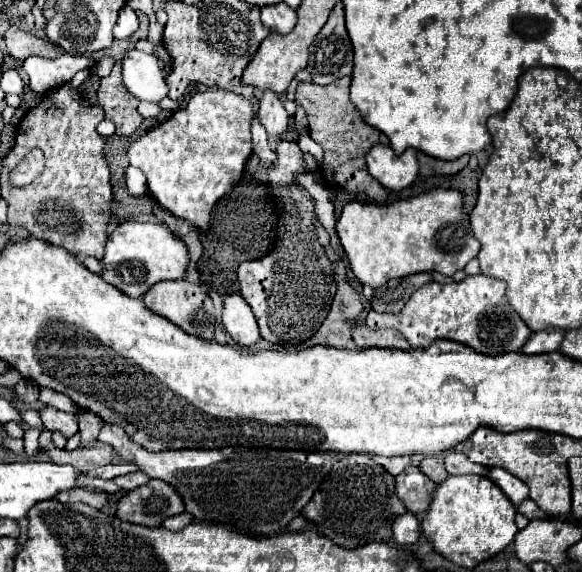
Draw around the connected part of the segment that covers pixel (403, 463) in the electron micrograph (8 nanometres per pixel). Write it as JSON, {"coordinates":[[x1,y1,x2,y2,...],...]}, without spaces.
{"coordinates":[[397,455,397,457,375,457,375,463,383,465,391,475,399,475,399,473,411,463,411,457,409,457,409,455]]}

